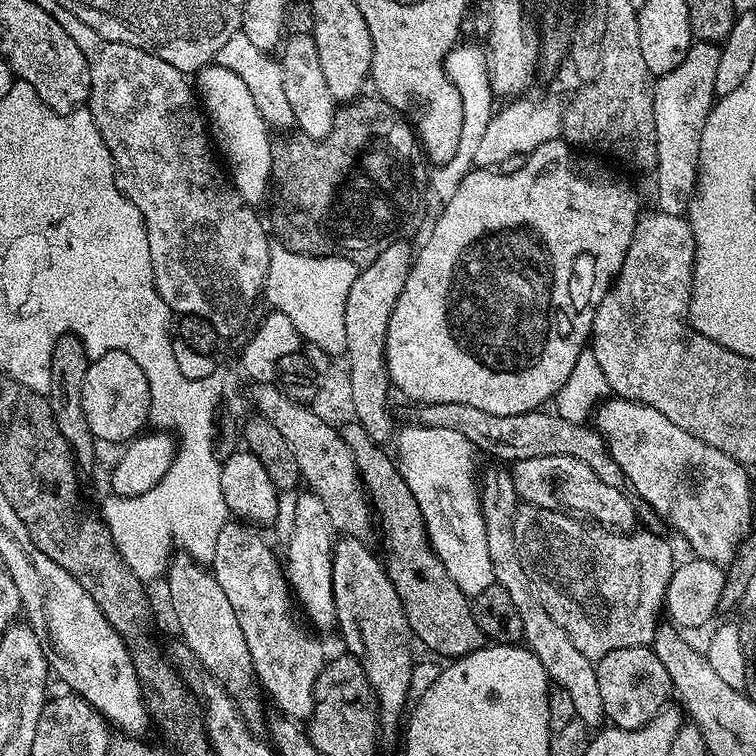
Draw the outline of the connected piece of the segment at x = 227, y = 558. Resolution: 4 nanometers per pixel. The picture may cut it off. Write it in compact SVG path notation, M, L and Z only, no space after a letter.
M229 522L222 526L222 531L218 534L218 542L214 545L214 558L210 561L210 571L213 576L216 577L218 586L221 586L223 592L226 593L226 598L230 600L230 606L234 608L234 614L238 618L238 626L242 628L242 638L246 638L246 650L250 650L250 658L252 659L252 670L255 679L265 688L266 691L272 695L272 700L277 704L279 711L283 713L286 717L291 717L292 720L297 722L307 721L308 717L312 714L312 707L314 706L314 686L316 685L316 679L318 674L322 674L324 665L326 663L326 655L324 656L324 648L311 636L313 633L311 631L303 632L298 625L292 621L292 604L294 608L294 600L290 595L290 589L288 586L288 581L286 579L285 569L276 561L276 556L274 553L268 549L268 544L259 536L257 529L255 527L249 526L244 522Z

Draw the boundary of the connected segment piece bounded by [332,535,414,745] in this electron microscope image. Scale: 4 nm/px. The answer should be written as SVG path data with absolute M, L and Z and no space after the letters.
M341 535L336 541L332 551L334 610L336 628L348 647L345 649L360 663L376 695L376 704L380 707L379 743L384 745L395 740L397 743L410 704L408 691L414 663L414 637L408 629L408 619L402 610L398 590L394 590L390 582L387 567L381 557L376 557L364 543L359 536L346 535Z

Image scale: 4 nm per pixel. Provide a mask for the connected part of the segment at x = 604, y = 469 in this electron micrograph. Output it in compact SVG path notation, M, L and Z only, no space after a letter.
M466 402L413 403L411 407L411 423L438 426L438 430L455 430L479 451L481 448L486 455L493 456L496 459L493 461L511 466L522 458L550 458L550 454L562 454L586 462L586 466L590 466L590 470L594 470L594 474L598 474L602 482L615 488L621 487L620 467L614 463L612 456L608 453L608 446L604 443L603 436L596 431L595 427L587 423L567 421L552 410L537 410L509 416L486 414L486 410L477 410Z

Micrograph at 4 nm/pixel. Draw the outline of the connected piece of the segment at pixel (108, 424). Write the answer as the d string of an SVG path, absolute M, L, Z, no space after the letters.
M110 350L89 363L86 378L82 378L82 414L86 414L86 426L90 426L97 441L123 445L135 440L145 431L149 410L150 386L146 374L142 374L130 354Z

